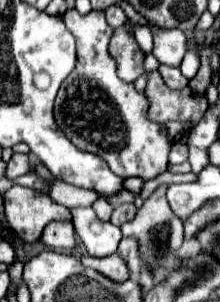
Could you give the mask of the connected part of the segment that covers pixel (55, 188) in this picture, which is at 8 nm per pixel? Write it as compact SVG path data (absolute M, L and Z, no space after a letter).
M36 163L34 173L42 177L48 183L48 195L52 201L64 205L64 207L90 207L100 195L96 191L88 191L82 187L72 187L64 183L62 179L56 179L54 175L48 175L48 169L42 163Z

